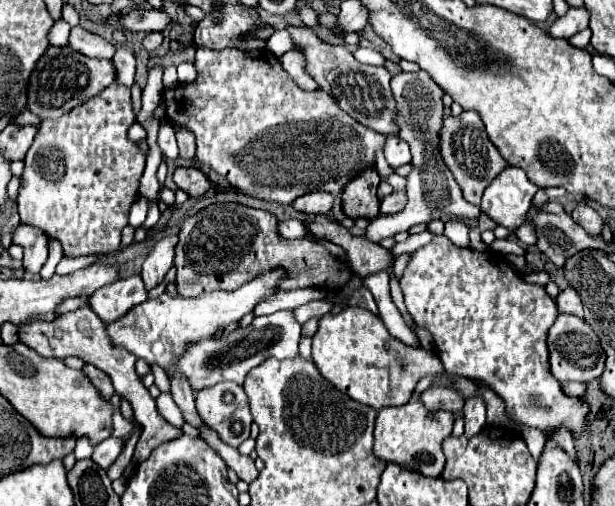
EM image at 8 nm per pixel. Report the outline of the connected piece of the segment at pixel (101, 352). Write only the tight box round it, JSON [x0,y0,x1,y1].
[18,306,182,464]

